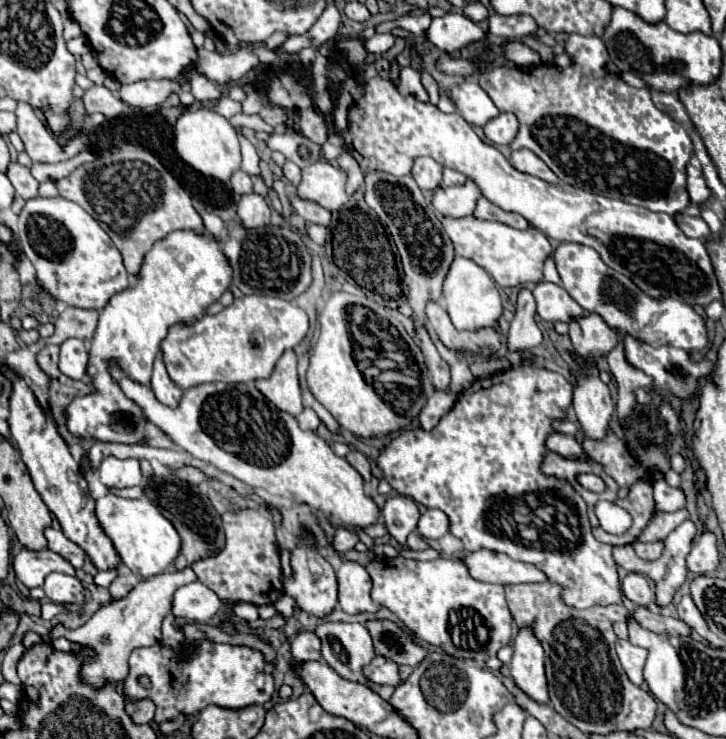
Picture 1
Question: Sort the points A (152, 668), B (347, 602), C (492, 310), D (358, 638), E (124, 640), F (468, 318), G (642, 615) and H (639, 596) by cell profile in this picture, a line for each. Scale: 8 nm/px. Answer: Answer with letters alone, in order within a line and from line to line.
A
B
C F
D
E
G
H

